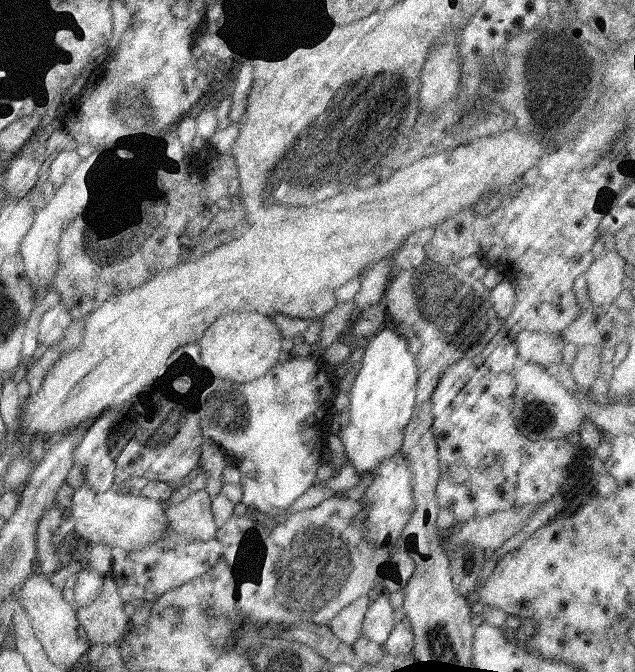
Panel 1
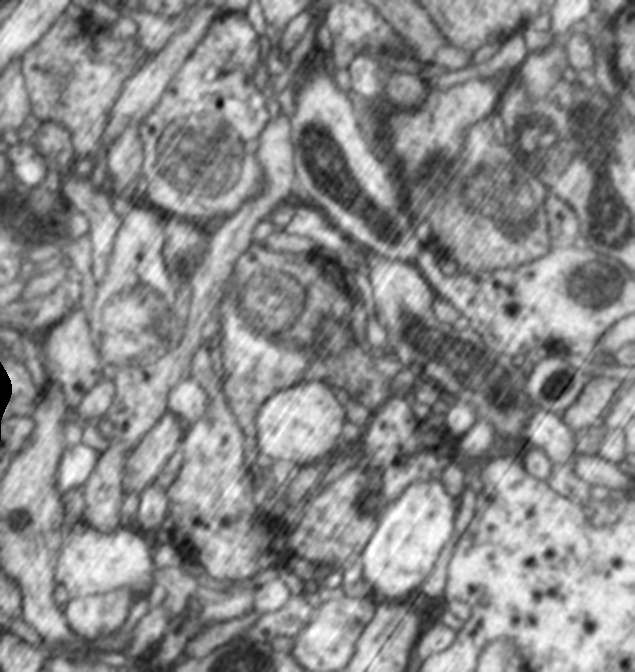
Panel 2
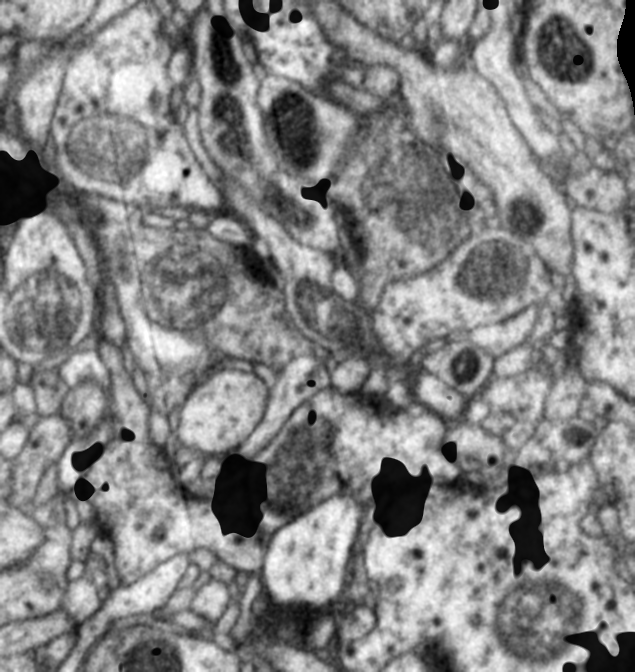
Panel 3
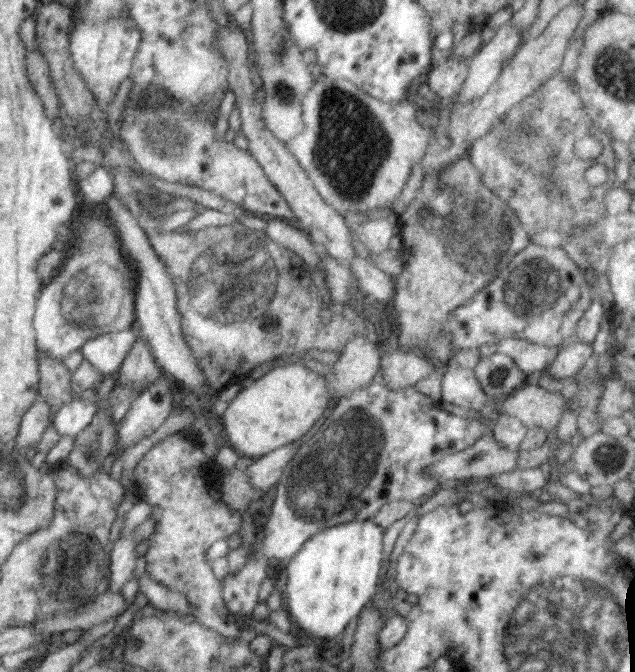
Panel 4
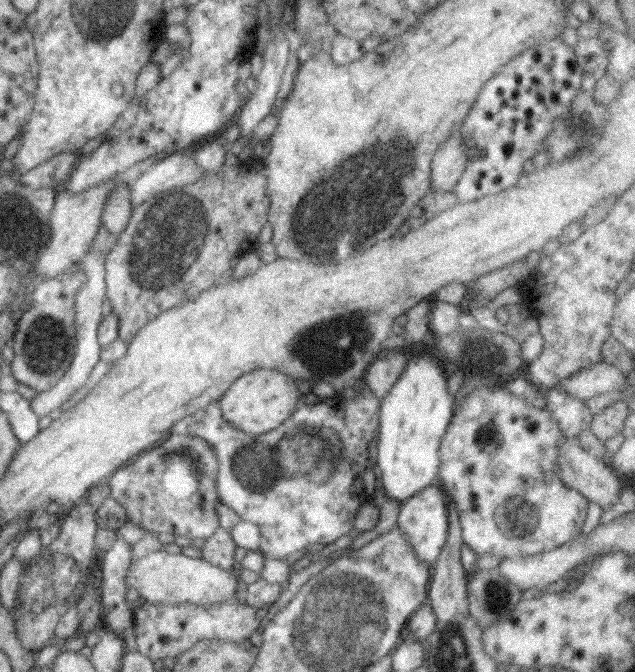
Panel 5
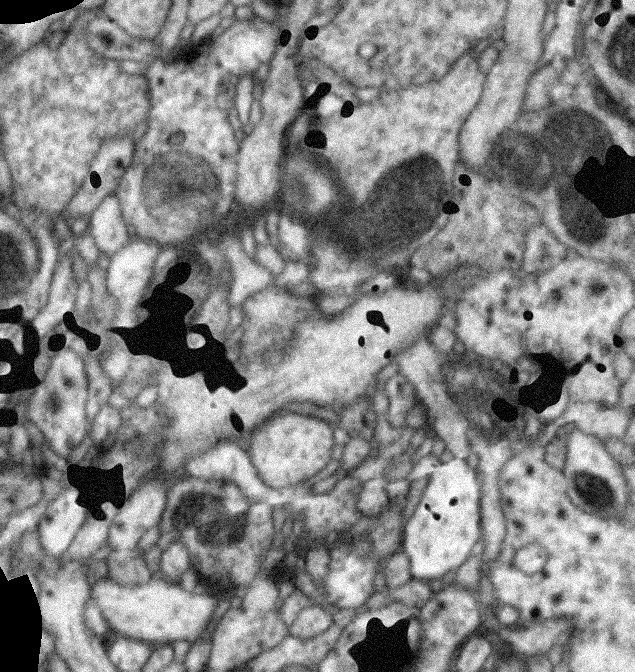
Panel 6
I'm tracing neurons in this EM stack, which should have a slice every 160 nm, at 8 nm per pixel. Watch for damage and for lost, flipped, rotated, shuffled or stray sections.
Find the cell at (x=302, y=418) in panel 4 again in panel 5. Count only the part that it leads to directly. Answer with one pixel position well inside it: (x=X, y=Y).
(x=261, y=401)

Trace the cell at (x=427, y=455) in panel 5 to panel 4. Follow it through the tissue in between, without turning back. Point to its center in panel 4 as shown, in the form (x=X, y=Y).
(x=329, y=581)

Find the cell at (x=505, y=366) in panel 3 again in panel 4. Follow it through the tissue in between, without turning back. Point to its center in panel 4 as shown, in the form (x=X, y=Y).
(x=574, y=355)

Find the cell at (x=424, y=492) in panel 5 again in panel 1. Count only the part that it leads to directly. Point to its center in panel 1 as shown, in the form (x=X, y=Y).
(x=389, y=501)

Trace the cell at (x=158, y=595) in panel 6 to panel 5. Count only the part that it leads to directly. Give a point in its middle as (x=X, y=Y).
(x=162, y=579)

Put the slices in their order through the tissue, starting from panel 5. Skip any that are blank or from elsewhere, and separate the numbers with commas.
5, 1, 6, 2, 3, 4

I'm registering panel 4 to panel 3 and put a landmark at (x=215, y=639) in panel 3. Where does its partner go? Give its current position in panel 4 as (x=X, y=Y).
(x=245, y=637)

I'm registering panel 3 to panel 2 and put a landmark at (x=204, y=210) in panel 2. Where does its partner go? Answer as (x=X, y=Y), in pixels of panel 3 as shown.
(x=115, y=199)

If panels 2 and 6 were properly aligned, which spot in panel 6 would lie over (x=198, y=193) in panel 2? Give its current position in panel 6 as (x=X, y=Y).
(x=179, y=228)

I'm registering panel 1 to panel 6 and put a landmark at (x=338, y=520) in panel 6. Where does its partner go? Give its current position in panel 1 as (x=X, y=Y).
(x=268, y=424)

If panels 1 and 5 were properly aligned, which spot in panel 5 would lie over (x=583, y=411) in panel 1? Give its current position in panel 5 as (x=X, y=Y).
(x=605, y=462)

